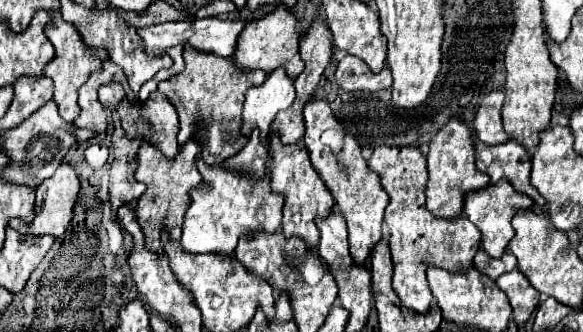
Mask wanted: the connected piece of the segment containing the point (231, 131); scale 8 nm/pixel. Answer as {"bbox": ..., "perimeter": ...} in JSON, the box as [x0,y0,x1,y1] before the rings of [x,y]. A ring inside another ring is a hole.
{"bbox":[159,47,267,163],"perimeter":[[[185,47],[185,69],[159,83],[159,91],[175,105],[175,111],[179,115],[179,147],[183,149],[193,137],[201,143],[201,147],[207,147],[205,139],[219,139],[219,163],[235,153],[239,153],[249,135],[241,133],[241,111],[245,101],[245,91],[249,87],[257,87],[267,79],[265,71],[241,71],[237,69],[229,59],[197,51],[193,47]]]}

